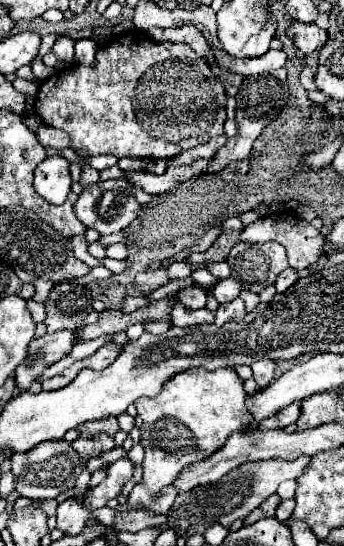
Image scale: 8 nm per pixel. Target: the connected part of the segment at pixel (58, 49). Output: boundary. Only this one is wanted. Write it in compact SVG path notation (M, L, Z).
M59 37L55 43L53 43L53 53L57 57L57 61L63 61L67 65L73 63L73 45L75 41L71 37Z

